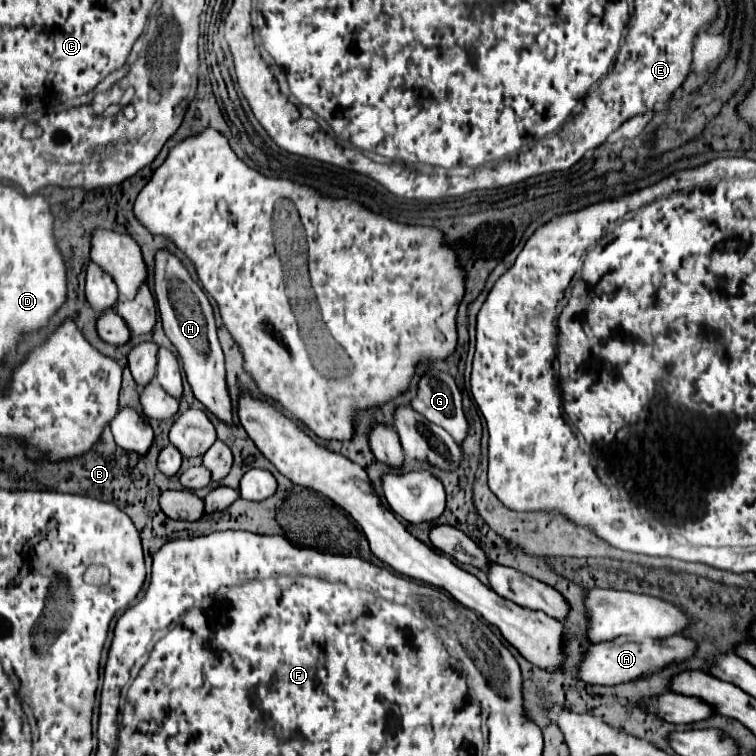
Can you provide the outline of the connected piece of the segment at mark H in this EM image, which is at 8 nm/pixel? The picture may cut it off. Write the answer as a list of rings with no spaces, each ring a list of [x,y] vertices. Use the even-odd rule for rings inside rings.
[[[166,250],[156,254],[154,280],[156,280],[154,290],[156,290],[156,300],[158,300],[158,310],[164,324],[164,332],[178,352],[178,360],[184,368],[186,380],[192,386],[194,396],[220,422],[224,422],[226,426],[232,426],[232,400],[226,386],[224,354],[216,336],[216,324],[214,324],[214,314],[212,314],[208,296],[190,278],[184,264]]]

